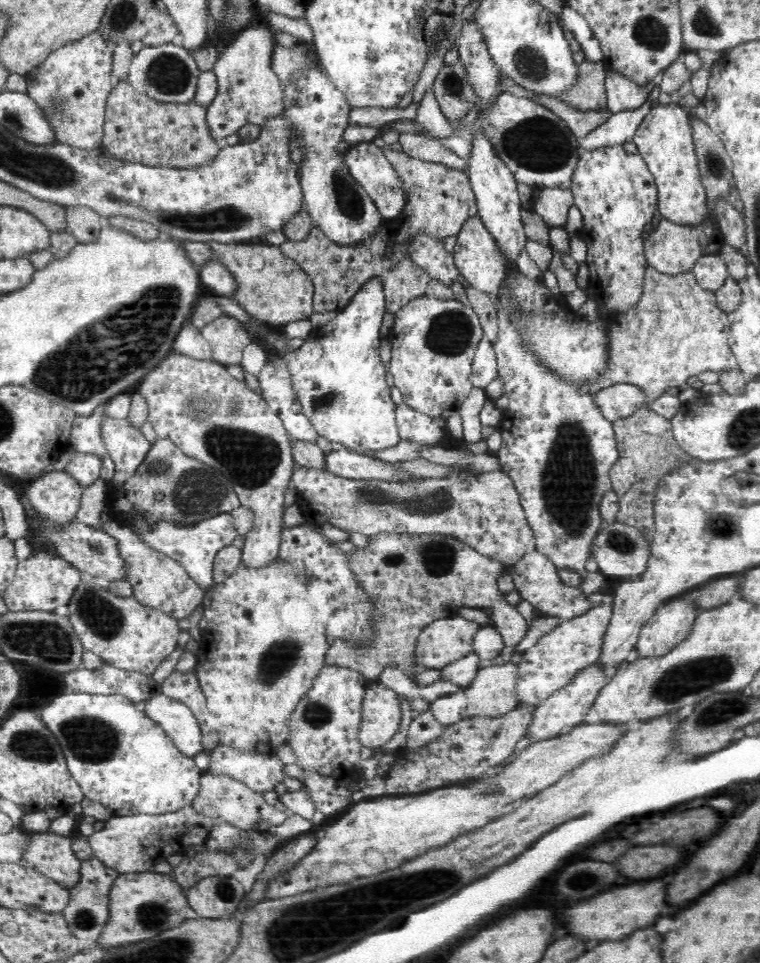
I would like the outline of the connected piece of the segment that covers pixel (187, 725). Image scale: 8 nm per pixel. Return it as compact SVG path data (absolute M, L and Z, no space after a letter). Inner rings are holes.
M161 692L144 701L141 706L150 719L165 729L182 754L194 757L200 752L212 751L205 748L201 724L183 702Z

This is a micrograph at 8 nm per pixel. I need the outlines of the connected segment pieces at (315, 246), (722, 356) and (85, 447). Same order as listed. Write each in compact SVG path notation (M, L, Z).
M400 133L399 142L402 150L410 158L419 158L426 161L426 198L414 198L410 202L410 212L406 212L408 208L404 208L396 219L385 219L384 226L377 233L377 238L370 239L364 246L339 246L339 244L326 237L324 232L319 231L318 226L314 226L311 234L308 234L308 237L304 240L298 240L298 242L286 240L284 244L279 246L282 254L295 260L312 279L314 285L313 307L314 312L318 312L318 314L344 311L357 292L369 280L375 278L382 279L382 287L385 288L386 312L396 313L414 298L425 296L431 278L426 274L426 271L416 267L411 259L407 258L408 242L418 234L426 234L427 236L438 237L438 239L457 236L464 224L477 215L477 200L466 171L469 163L468 159L461 158L456 152L442 145L438 139L422 135L422 133Z
M647 265L643 280L643 293L640 300L629 309L616 311L610 320L618 326L603 326L607 332L607 367L605 373L590 384L594 392L607 386L620 383L640 387L648 401L660 398L672 386L682 386L690 376L700 375L704 371L733 371L738 369L734 353L729 347L729 332L732 323L729 313L718 305L715 291L702 288L697 277L690 270L677 275L660 272Z
M100 404L88 418L76 415L72 424L70 449L77 453L96 453L102 458L107 455L101 436L104 408L105 405Z

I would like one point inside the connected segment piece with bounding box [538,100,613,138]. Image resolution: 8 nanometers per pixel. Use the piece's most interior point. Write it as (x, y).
(581, 123)

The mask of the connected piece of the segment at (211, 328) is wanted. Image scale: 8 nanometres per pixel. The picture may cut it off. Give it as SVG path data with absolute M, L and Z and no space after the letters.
M226 314L217 322L206 324L204 337L213 348L213 360L218 364L241 364L242 350L252 344L249 331L242 328L242 323Z

